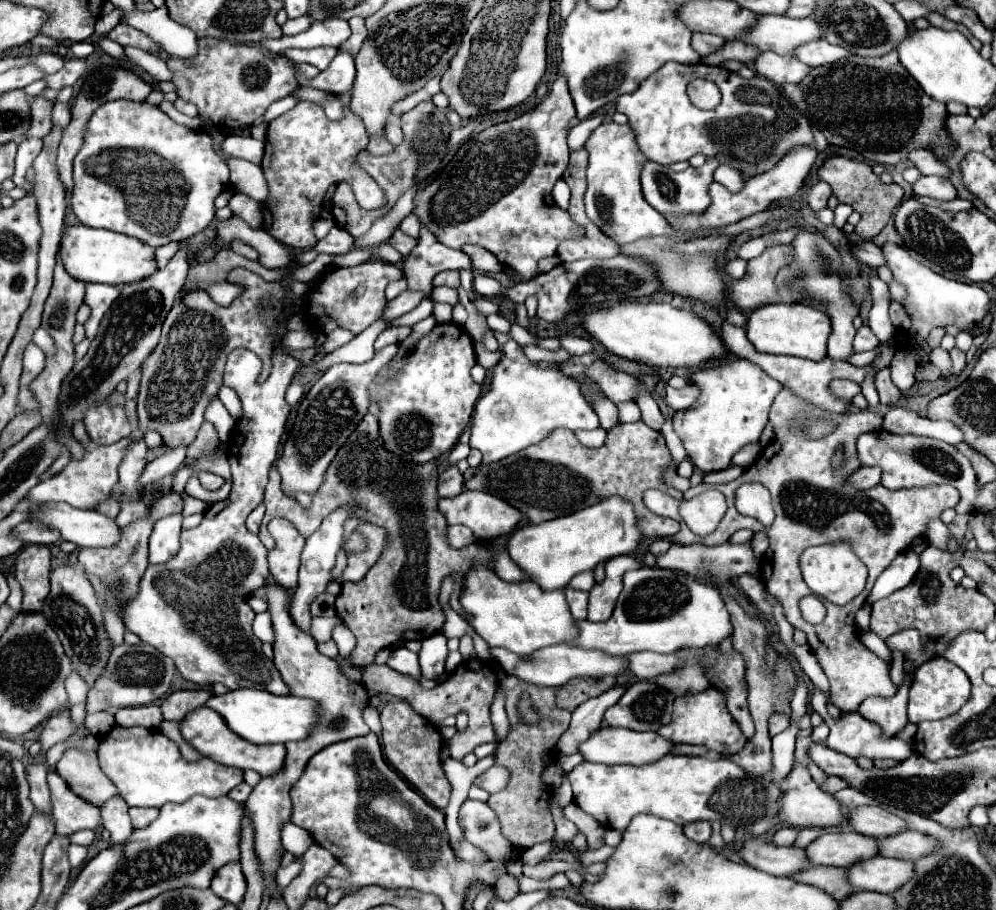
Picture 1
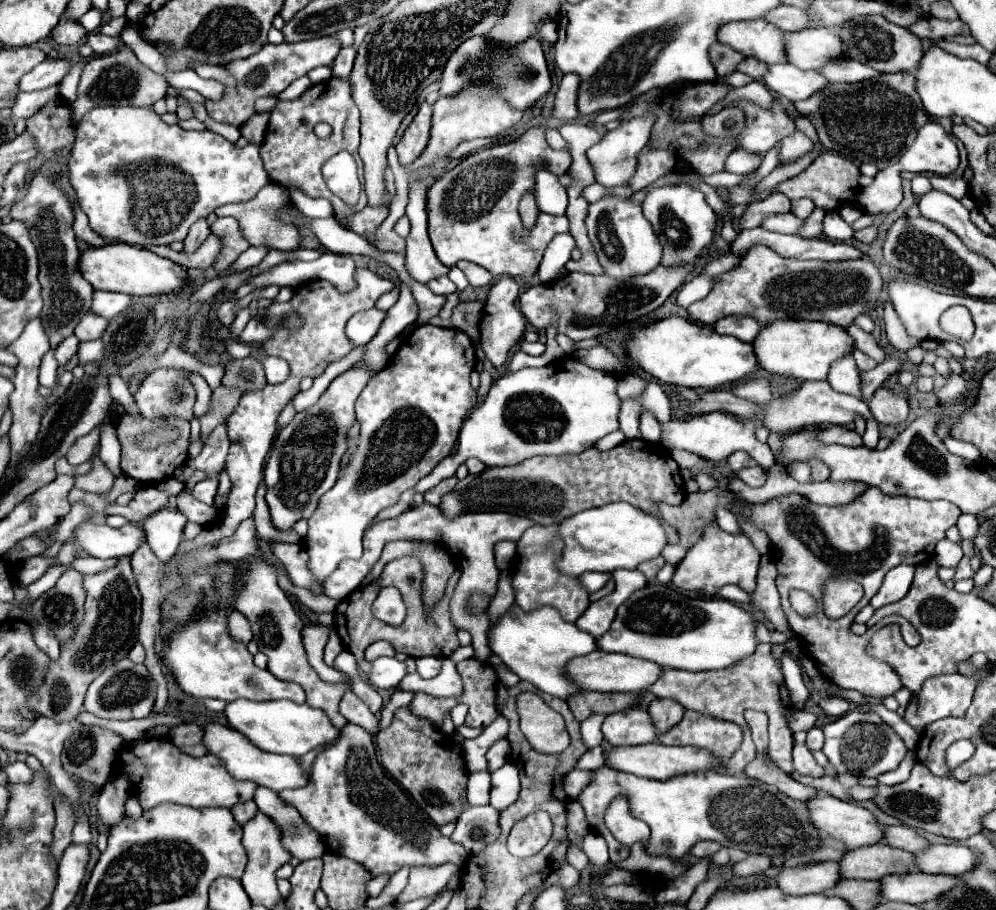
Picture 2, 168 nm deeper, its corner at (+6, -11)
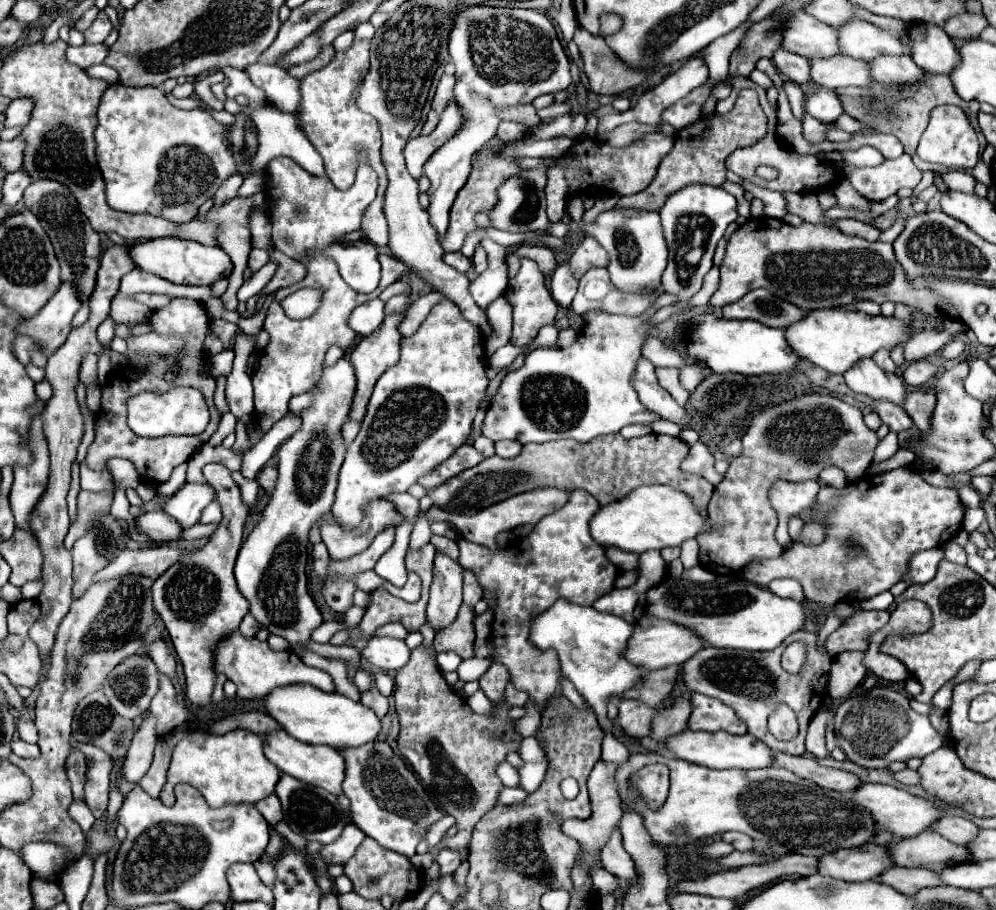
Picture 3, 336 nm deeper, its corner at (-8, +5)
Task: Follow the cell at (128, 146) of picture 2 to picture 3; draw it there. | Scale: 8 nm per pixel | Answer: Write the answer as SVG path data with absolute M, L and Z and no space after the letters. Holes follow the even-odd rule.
M113 84L101 96L97 118L99 118L95 130L97 166L105 180L107 204L113 210L121 210L127 214L147 212L183 224L183 222L191 222L197 216L199 206L205 204L209 198L213 198L217 188L229 176L233 174L241 174L243 178L249 178L251 174L263 176L263 172L253 172L251 154L247 152L247 146L241 148L241 158L239 160L235 158L227 142L229 126L217 122L205 110L181 110L171 106L161 88L129 88L123 84ZM161 184L177 184L177 186L167 188L167 192L163 194Z

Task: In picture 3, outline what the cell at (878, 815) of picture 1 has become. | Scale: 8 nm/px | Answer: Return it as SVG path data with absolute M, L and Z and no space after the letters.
M943 816L943 818L935 820L935 824L931 824L929 830L939 832L943 838L947 838L955 844L967 844L979 832L979 828L971 820L961 818L961 816Z

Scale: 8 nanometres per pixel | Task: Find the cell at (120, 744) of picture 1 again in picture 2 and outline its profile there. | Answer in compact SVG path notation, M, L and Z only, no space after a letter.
M151 738L143 744L125 744L121 752L123 772L131 778L137 788L137 796L141 796L141 806L145 810L163 804L175 802L193 808L233 808L239 802L253 800L257 784L241 782L229 776L221 758L205 754L201 758L193 758L181 752L171 740L167 738Z

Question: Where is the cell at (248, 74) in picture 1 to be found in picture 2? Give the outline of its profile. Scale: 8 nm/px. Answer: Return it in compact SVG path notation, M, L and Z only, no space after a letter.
M335 36L327 38L317 38L317 40L305 40L305 42L295 42L295 44L265 44L261 52L249 56L249 60L237 60L227 66L231 74L237 78L237 88L227 88L225 96L219 102L207 100L207 112L213 120L241 126L247 118L255 114L255 100L259 96L277 96L281 94L293 80L305 76L309 70L317 66L331 66L335 56L341 50L341 42Z

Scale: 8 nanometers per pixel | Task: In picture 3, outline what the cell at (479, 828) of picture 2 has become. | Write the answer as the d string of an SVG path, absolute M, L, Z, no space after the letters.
M503 788L499 792L499 798L497 798L497 804L503 804L503 806L509 806L509 804L519 804L527 798L527 792L523 792L521 788Z

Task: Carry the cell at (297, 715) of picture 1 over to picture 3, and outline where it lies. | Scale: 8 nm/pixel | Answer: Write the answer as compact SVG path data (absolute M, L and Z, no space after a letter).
M291 684L283 688L275 688L275 692L269 692L269 696L263 698L267 714L293 738L303 740L305 744L327 744L335 748L347 748L347 746L361 746L371 742L381 732L381 722L375 716L371 708L365 708L361 702L353 702L351 698L339 694L339 692L323 692L315 686L307 684Z

